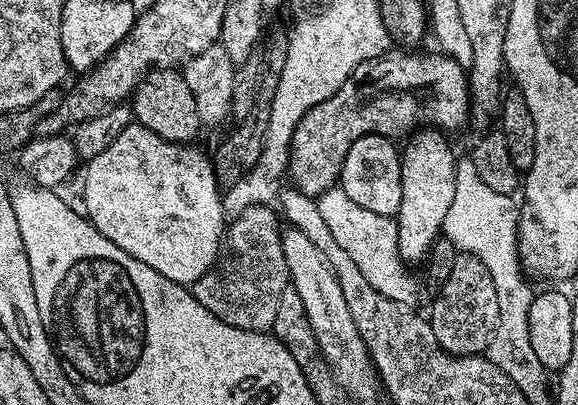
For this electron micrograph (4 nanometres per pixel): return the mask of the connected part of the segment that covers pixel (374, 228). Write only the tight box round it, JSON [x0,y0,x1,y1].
[318,186,416,302]

